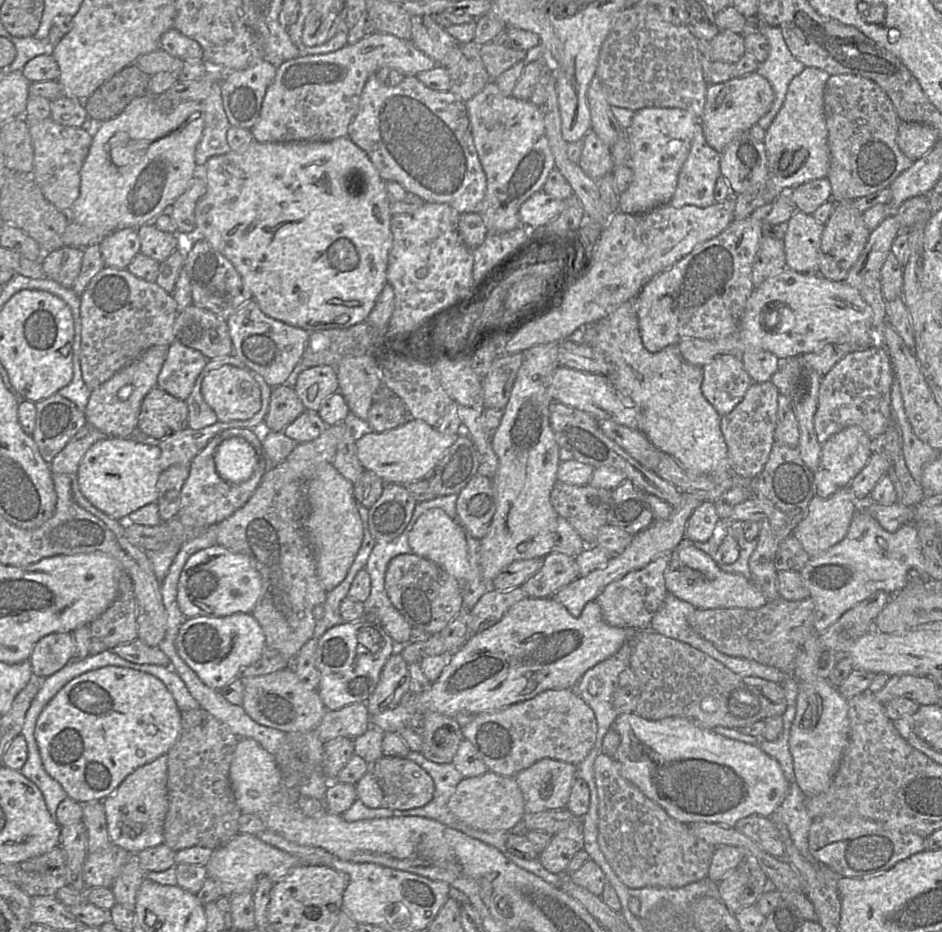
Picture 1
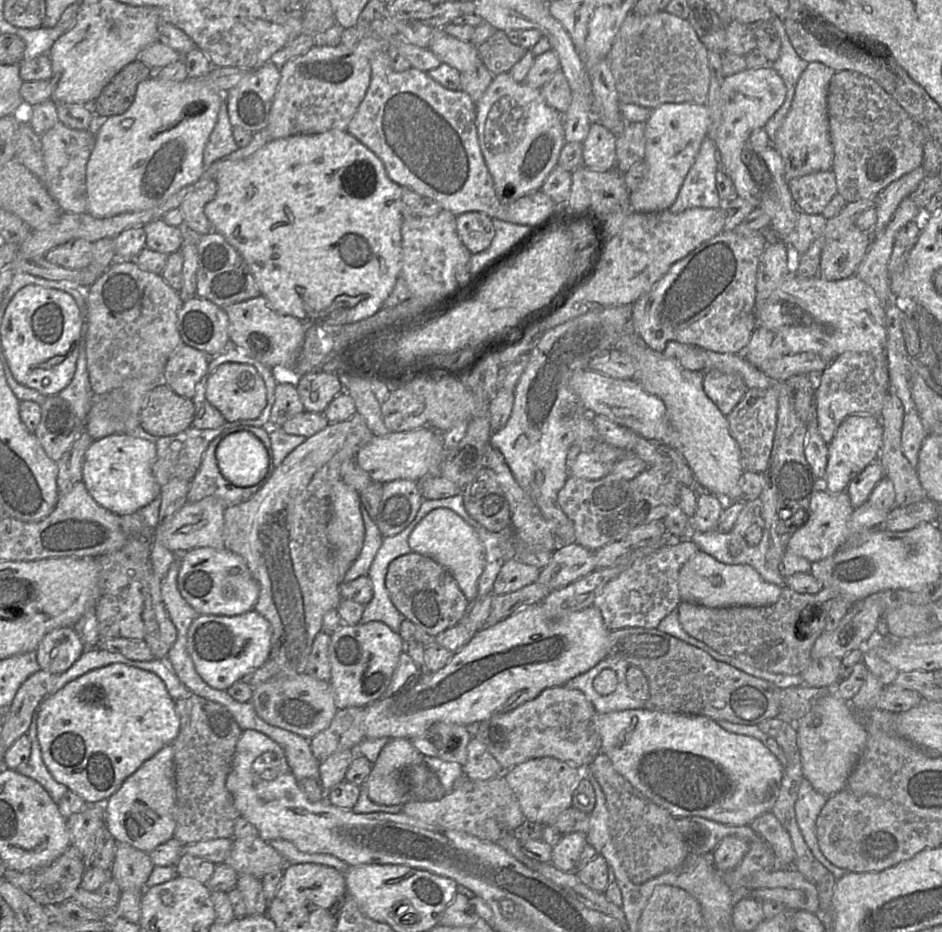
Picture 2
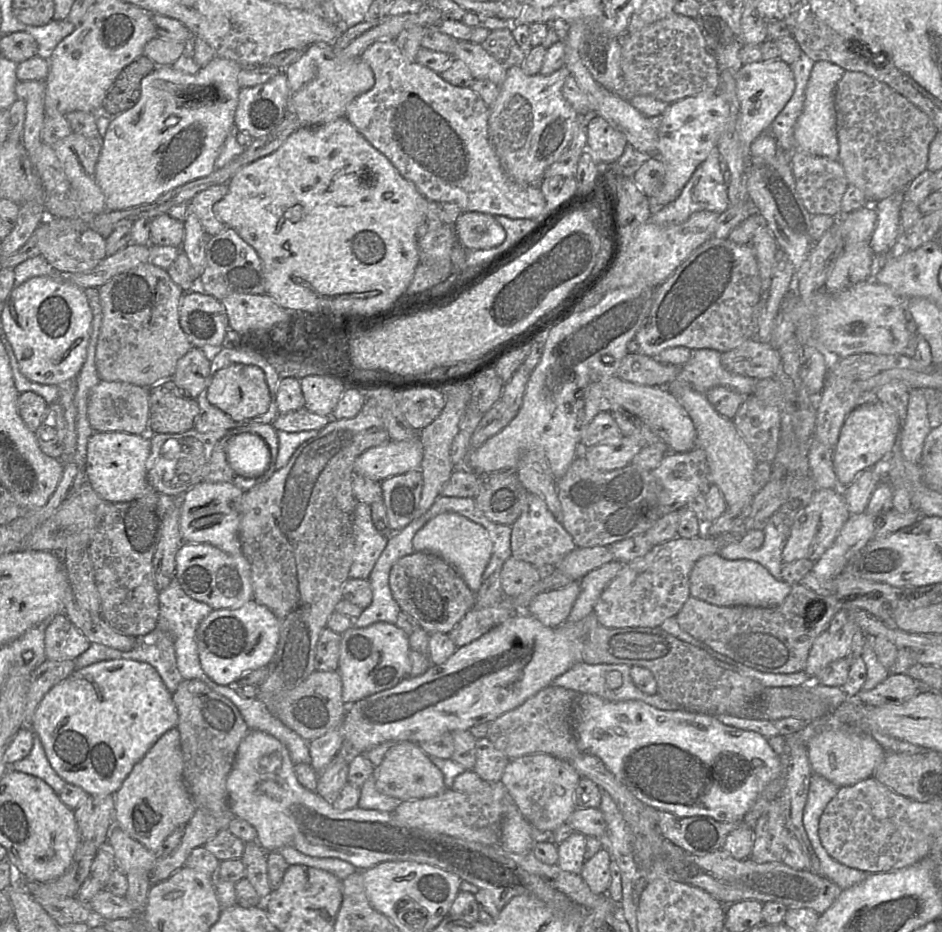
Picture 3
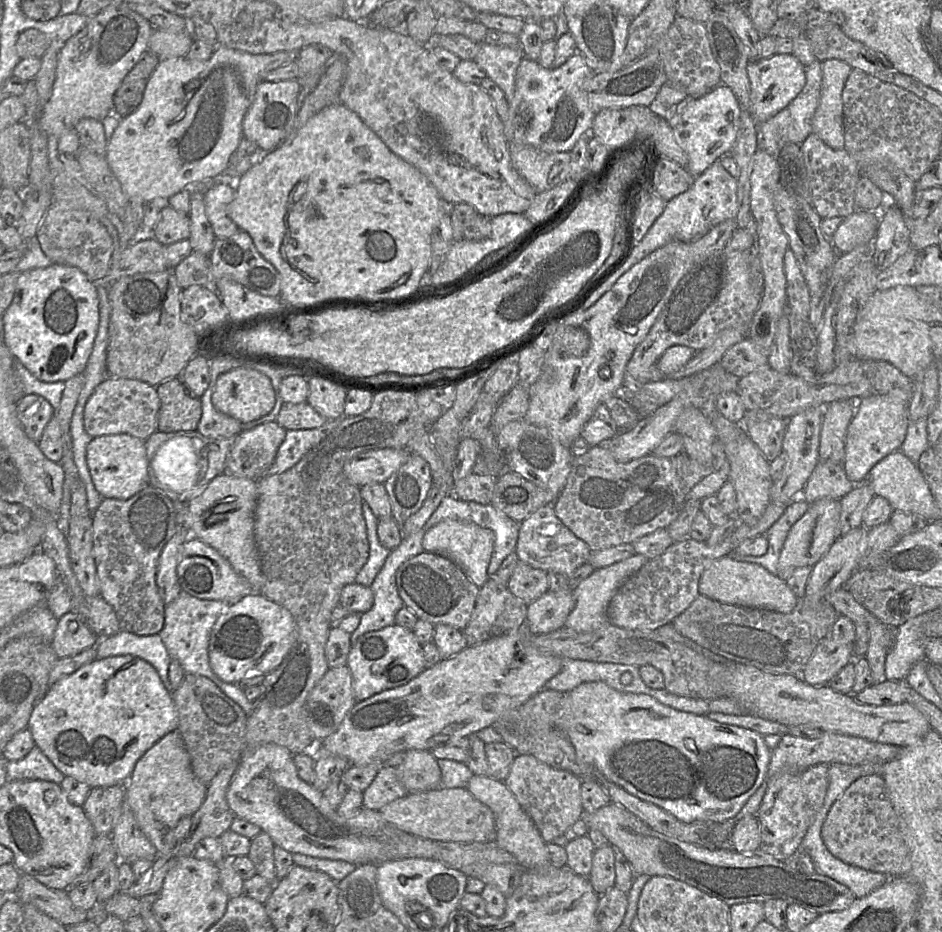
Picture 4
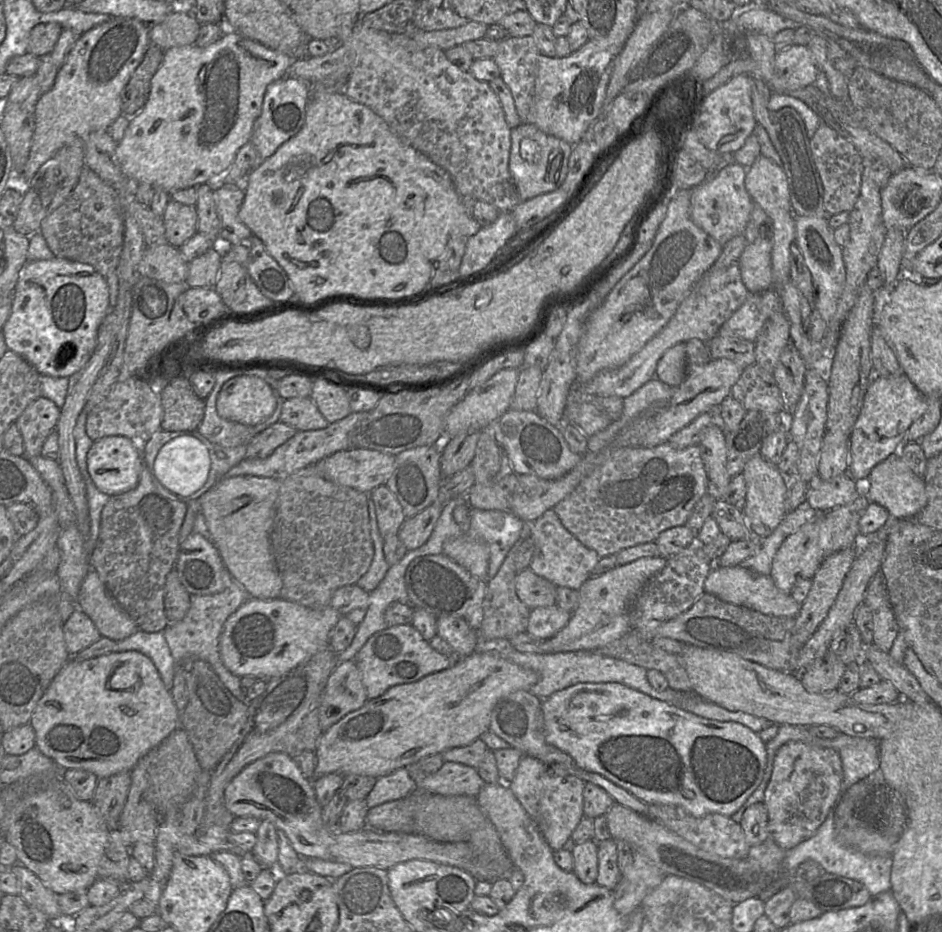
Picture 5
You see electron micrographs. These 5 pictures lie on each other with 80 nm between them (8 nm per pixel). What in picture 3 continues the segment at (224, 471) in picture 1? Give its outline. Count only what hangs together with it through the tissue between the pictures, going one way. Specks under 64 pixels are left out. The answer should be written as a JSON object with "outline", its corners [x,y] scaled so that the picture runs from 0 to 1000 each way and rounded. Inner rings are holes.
{"outline":[[[262,464],[246,468],[240,480],[241,495],[255,511],[278,511],[287,495],[283,477],[275,468]]]}

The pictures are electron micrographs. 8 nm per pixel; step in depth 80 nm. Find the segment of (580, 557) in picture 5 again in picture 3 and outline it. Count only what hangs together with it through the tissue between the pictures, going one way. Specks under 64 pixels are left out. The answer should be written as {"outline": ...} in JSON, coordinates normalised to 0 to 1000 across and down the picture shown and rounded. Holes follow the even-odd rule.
{"outline":[[[563,529],[558,545],[542,563],[544,597],[565,606],[591,606],[610,588],[613,586],[598,562],[583,548],[576,536]]]}

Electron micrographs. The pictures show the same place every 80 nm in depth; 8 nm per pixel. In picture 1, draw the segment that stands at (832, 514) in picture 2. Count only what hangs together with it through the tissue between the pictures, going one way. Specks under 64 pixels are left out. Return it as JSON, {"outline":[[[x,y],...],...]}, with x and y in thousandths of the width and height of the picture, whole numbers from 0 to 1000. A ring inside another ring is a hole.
{"outline":[[[901,521],[891,526],[880,534],[864,532],[856,553],[843,568],[842,574],[860,598],[867,597],[897,577],[912,542]]]}

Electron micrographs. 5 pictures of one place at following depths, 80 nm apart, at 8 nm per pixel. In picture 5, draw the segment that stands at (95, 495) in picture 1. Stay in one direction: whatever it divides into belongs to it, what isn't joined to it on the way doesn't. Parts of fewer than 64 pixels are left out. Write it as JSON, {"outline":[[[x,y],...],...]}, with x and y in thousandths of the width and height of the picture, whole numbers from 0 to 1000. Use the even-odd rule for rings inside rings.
{"outline":[[[111,468],[101,472],[92,486],[92,502],[102,523],[121,532],[142,525],[151,506],[151,476],[132,468]]]}

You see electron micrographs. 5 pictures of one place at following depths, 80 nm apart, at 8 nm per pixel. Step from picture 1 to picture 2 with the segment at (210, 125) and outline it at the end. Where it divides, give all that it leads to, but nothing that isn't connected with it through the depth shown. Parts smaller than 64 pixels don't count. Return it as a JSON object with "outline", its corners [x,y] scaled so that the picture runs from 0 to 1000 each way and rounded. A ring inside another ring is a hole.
{"outline":[[[235,111],[229,134],[215,162],[218,183],[228,173],[253,160],[247,147],[247,135],[243,129],[240,111]]]}

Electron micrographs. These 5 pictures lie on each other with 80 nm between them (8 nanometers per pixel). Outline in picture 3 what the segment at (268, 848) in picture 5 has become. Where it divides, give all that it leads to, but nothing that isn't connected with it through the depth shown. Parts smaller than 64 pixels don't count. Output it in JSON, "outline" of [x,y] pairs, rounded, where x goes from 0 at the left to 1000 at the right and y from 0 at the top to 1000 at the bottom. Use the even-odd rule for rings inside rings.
{"outline":[[[265,902],[260,906],[256,920],[261,931],[260,942],[272,955],[279,972],[288,956],[283,937],[285,915],[286,913],[278,910],[273,902]]]}

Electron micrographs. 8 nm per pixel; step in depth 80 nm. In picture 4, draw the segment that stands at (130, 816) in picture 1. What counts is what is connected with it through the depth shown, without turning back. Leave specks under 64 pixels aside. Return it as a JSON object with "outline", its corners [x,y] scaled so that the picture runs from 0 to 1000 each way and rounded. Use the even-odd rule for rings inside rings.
{"outline":[[[187,782],[174,789],[145,817],[133,841],[133,858],[168,916],[180,916],[190,906],[185,899],[185,887],[193,877],[204,876],[211,868],[220,847],[221,842],[207,833],[194,792]]]}

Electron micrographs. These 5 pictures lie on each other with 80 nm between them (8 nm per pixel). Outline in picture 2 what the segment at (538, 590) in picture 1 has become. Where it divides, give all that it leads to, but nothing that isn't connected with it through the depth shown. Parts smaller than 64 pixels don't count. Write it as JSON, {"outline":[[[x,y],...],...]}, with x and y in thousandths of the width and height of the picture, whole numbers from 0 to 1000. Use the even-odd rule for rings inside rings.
{"outline":[[[611,583],[590,589],[570,626],[585,634],[599,630],[634,611],[630,591]]]}

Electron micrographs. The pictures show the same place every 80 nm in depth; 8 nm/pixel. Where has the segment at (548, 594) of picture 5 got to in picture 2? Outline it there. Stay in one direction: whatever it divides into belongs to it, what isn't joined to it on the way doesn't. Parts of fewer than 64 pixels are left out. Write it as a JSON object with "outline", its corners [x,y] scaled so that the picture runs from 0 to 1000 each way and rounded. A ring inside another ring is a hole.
{"outline":[[[547,600],[537,601],[523,627],[523,637],[534,638],[546,635],[570,623],[573,612]]]}

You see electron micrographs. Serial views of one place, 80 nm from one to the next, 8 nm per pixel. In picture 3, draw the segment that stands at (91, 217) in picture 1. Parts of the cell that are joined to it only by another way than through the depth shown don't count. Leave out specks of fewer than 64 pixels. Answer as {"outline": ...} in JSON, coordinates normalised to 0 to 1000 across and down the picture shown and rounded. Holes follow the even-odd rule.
{"outline":[[[228,60],[219,71],[208,78],[201,79],[186,75],[183,71],[167,71],[165,75],[150,87],[150,102],[142,115],[128,123],[118,127],[117,133],[109,147],[108,159],[101,178],[101,193],[111,212],[114,226],[131,225],[138,222],[162,218],[169,211],[201,194],[218,190],[228,181],[228,173],[245,141],[249,138],[249,120],[253,113],[256,93],[253,79],[257,72],[244,63]]]}

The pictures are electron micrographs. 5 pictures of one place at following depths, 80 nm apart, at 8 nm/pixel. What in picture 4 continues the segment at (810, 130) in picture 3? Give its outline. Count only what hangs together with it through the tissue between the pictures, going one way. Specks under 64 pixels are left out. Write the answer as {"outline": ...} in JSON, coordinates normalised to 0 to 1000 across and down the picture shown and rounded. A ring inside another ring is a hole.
{"outline":[[[896,65],[872,67],[873,92],[868,115],[862,129],[864,142],[885,161],[896,159],[894,97],[904,73]]]}

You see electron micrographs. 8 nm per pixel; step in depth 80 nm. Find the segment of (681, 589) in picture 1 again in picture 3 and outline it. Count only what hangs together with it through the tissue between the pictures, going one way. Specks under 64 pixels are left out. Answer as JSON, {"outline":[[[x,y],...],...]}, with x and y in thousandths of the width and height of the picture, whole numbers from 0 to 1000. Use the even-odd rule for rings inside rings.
{"outline":[[[763,594],[744,598],[732,616],[732,639],[761,650],[825,650],[833,644],[839,634],[840,628],[822,620],[805,603],[793,600],[772,601]]]}

